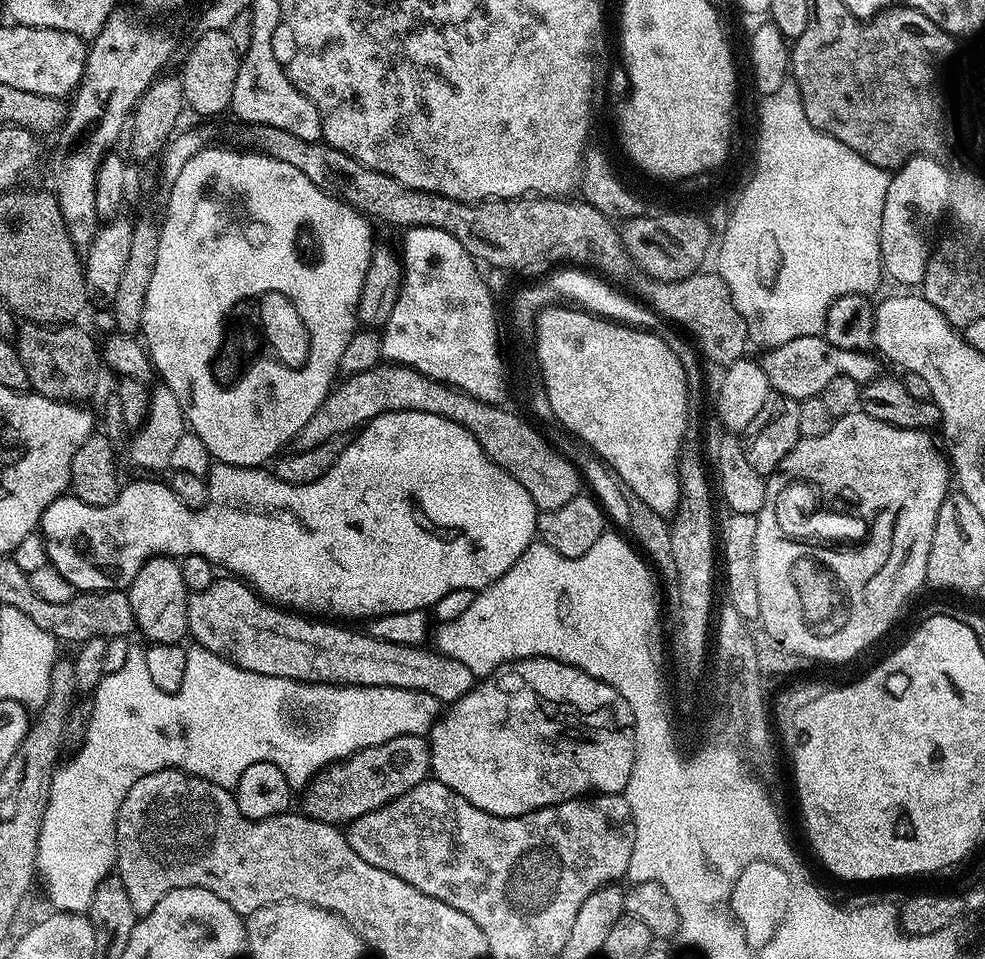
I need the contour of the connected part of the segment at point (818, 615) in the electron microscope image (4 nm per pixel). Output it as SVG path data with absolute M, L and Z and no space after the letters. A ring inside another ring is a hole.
M857 410L833 419L830 430L826 430L826 434L822 434L818 438L801 438L794 446L794 450L782 458L782 462L778 465L775 472L767 477L764 486L764 505L762 510L756 516L758 522L758 535L754 538L754 578L758 582L758 610L760 618L759 627L768 635L768 639L780 648L793 652L796 655L802 655L811 662L821 660L824 664L844 664L847 660L855 658L859 652L864 652L892 623L896 620L896 615L900 612L900 607L919 590L925 587L928 575L926 574L926 562L930 562L930 542L934 542L934 526L938 522L938 510L942 510L942 502L948 496L950 491L950 464L946 459L945 453L936 449L936 444L931 440L927 431L906 430L905 428L895 428L890 426L890 422L878 422L878 418L870 418L870 414L866 414L863 410ZM814 472L862 472L864 474L864 502L870 508L882 508L882 520L878 520L878 524L874 526L872 538L870 542L864 538L858 538L860 542L848 542L848 538L844 538L844 542L828 542L824 540L824 534L820 536L802 536L802 534L788 534L782 536L782 532L776 530L774 524L774 498L776 492L780 490L782 484L786 484L786 478L790 476L814 476Z

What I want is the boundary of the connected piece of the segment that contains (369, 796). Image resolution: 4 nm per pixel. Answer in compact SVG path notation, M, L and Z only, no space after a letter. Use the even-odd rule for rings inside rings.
M424 736L390 738L390 742L370 746L331 768L325 768L303 789L303 815L318 822L347 826L362 814L370 814L406 794L406 790L414 790L414 786L429 779L431 770L432 759Z

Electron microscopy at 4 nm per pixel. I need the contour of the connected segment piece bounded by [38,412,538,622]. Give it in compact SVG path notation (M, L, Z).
M391 412L390 414L382 414L378 418L368 421L367 424L363 425L345 443L342 454L334 462L334 466L330 470L326 470L326 474L322 474L322 478L318 478L314 482L309 484L291 484L285 480L281 480L279 476L273 474L271 471L265 470L263 467L259 468L235 468L229 464L222 464L219 462L213 463L212 469L206 472L206 479L208 482L208 502L202 508L191 508L190 506L182 506L182 502L178 502L178 498L174 494L174 490L167 484L159 484L159 479L150 478L154 480L136 480L133 484L125 483L121 487L118 498L114 498L114 502L110 502L106 506L94 506L93 504L87 504L82 502L74 494L65 494L59 496L57 500L53 500L52 504L42 514L40 519L40 527L38 529L39 535L44 541L44 549L48 555L48 564L62 576L69 584L72 590L77 593L81 592L115 592L117 590L127 589L128 585L134 582L134 578L138 574L138 570L145 564L147 560L152 560L156 556L170 556L173 558L183 558L185 556L201 556L209 560L212 565L225 568L225 573L231 574L233 577L239 578L248 585L249 588L253 589L257 596L268 601L273 606L279 606L285 610L299 610L304 614L315 614L320 618L335 618L340 622L350 622L346 620L361 620L361 622L367 622L377 616L385 616L386 614L398 614L399 612L405 612L406 610L418 610L423 608L425 610L431 609L437 602L438 598L446 598L446 594L450 594L450 590L479 590L488 587L498 578L502 578L502 574L506 574L506 570L510 570L510 566L514 566L514 562L518 562L518 558L522 558L522 554L532 544L533 540L537 539L538 533L536 530L536 518L538 515L538 509L536 503L530 498L530 494L526 494L526 490L522 490L522 486L519 482L514 482L514 478L510 474L506 474L506 470L502 470L497 466L494 461L488 457L482 450L482 446L479 442L473 438L472 433L468 432L460 424L450 422L446 418L442 418L438 414L426 414L425 412Z

